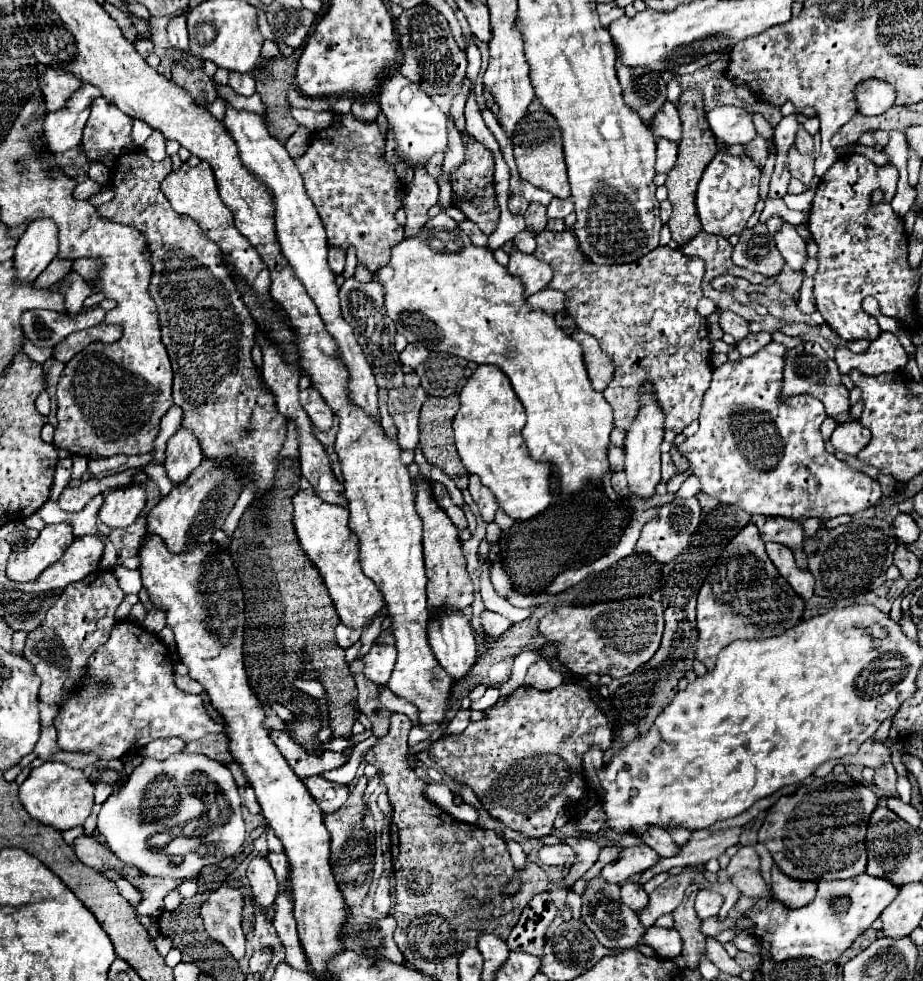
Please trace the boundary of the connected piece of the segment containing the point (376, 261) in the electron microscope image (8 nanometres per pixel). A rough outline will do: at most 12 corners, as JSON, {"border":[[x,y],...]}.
{"border":[[335,114],[295,158],[329,246],[377,272],[403,240],[385,132]]}

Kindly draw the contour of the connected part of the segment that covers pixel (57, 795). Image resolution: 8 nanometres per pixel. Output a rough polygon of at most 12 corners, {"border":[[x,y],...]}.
{"border":[[63,762],[31,770],[19,798],[35,820],[83,826],[93,790]]}

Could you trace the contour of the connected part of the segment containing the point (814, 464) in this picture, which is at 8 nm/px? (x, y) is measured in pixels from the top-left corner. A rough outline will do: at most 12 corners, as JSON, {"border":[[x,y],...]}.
{"border":[[785,344],[715,368],[677,446],[701,492],[823,522],[879,482],[827,454],[823,402],[779,400]]}

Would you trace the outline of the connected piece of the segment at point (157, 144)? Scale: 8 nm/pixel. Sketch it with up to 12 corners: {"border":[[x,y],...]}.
{"border":[[151,134],[143,144],[145,154],[161,162],[165,154],[165,140],[155,140]]}

